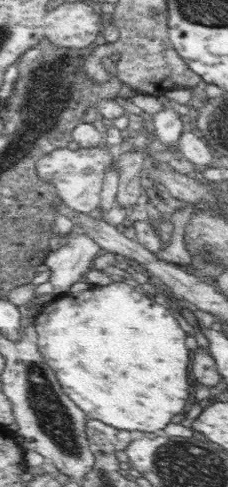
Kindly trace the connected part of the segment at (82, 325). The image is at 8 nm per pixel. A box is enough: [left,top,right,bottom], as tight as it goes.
[32,282,192,436]

